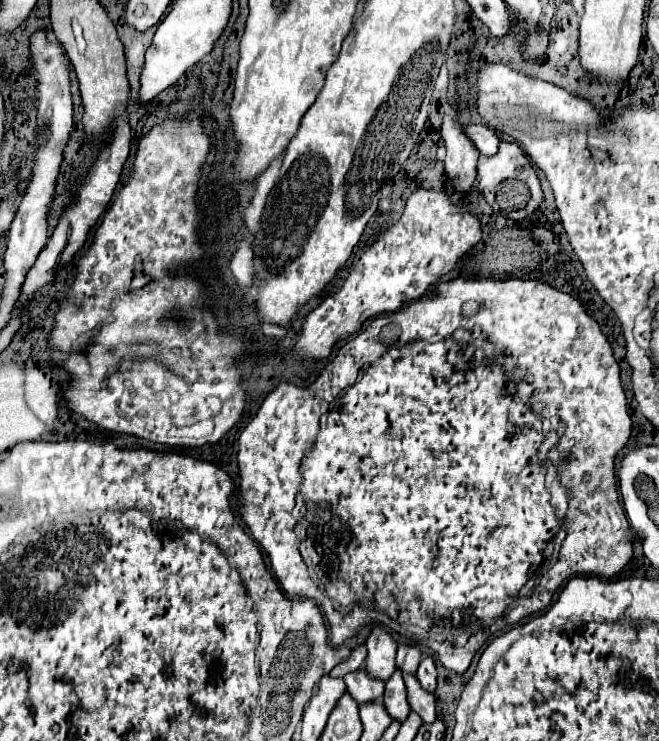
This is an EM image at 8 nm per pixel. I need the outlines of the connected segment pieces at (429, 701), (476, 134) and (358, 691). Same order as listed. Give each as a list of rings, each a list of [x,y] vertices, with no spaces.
[[[413,673],[403,675],[403,681],[407,685],[407,699],[409,699],[411,709],[419,713],[425,723],[433,723],[435,721],[435,697],[421,687],[421,683],[417,681]]]
[[[467,125],[465,135],[473,141],[481,155],[495,155],[499,147],[499,137],[485,125]]]
[[[365,667],[357,669],[357,673],[349,673],[349,677],[345,677],[347,689],[351,693],[351,697],[363,705],[369,701],[377,701],[383,695],[383,681],[377,681],[375,677],[369,677],[369,673],[365,673]]]

